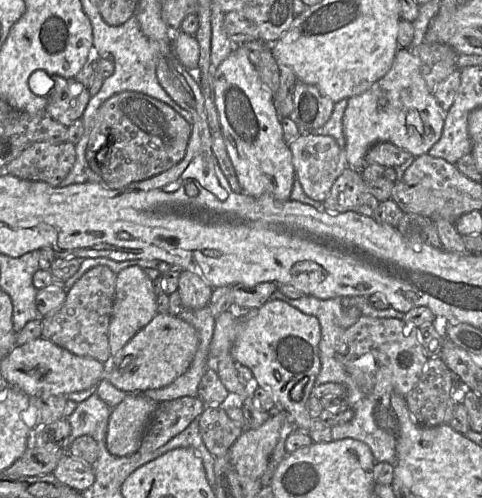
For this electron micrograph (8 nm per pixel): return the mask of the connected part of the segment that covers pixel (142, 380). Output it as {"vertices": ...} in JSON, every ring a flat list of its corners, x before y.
{"vertices":[[169,312,157,313,114,357,106,377,126,392,145,391,169,385,190,366,199,345,195,328]]}

